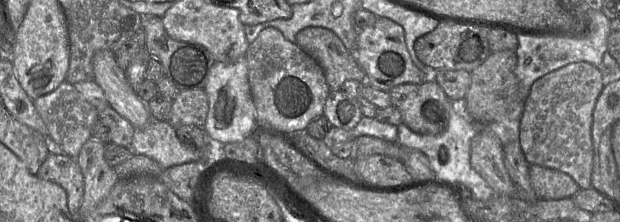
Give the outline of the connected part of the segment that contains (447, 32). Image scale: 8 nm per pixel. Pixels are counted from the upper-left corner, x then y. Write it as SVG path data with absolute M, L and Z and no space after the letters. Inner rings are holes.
M438 21L437 27L414 42L418 59L435 70L466 70L471 72L481 65L491 53L488 44L489 27Z

